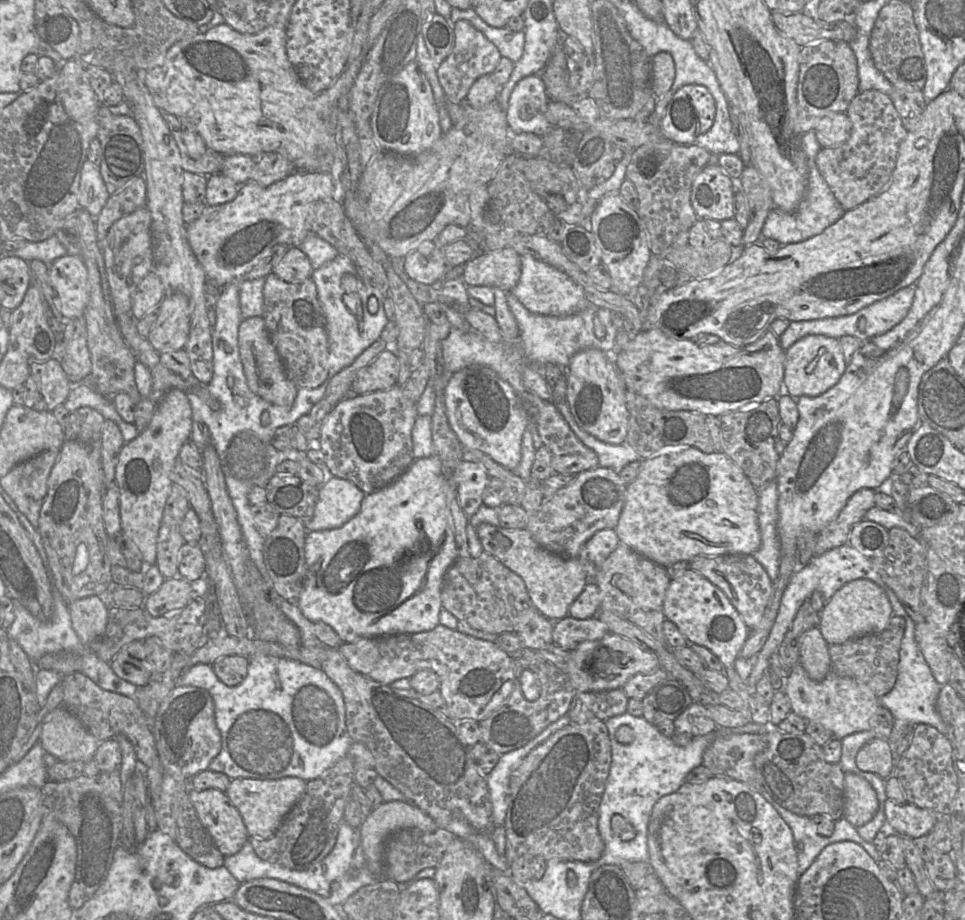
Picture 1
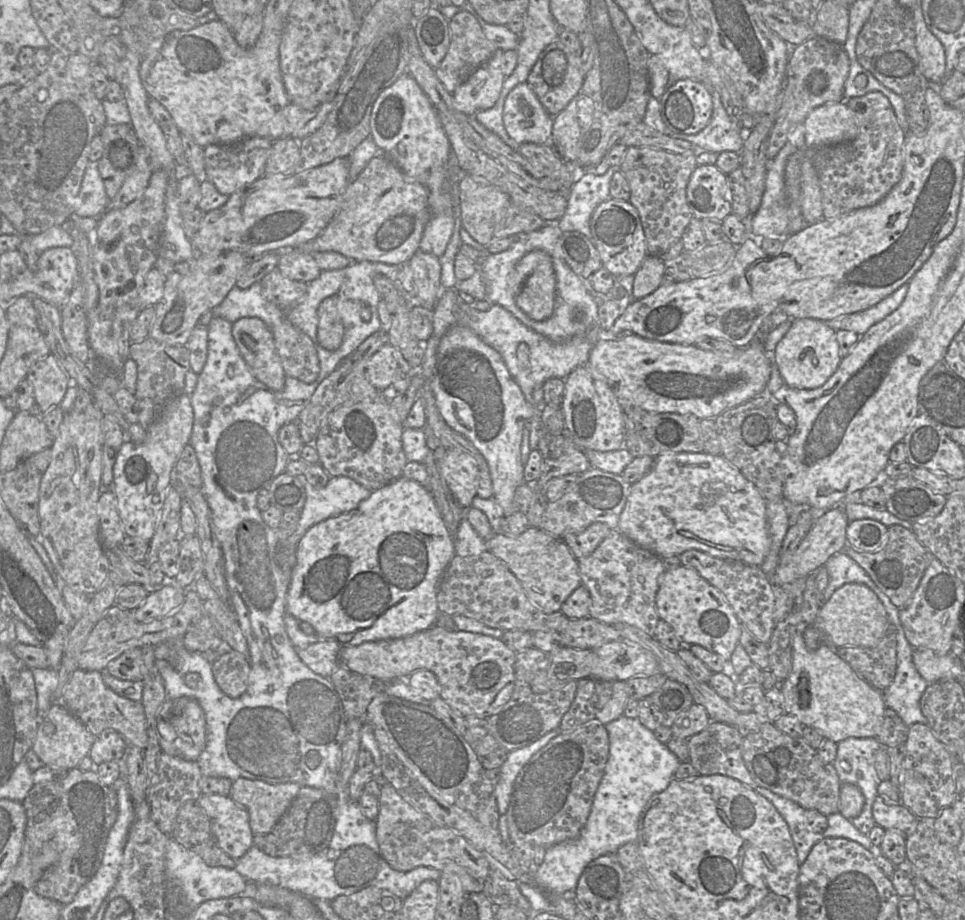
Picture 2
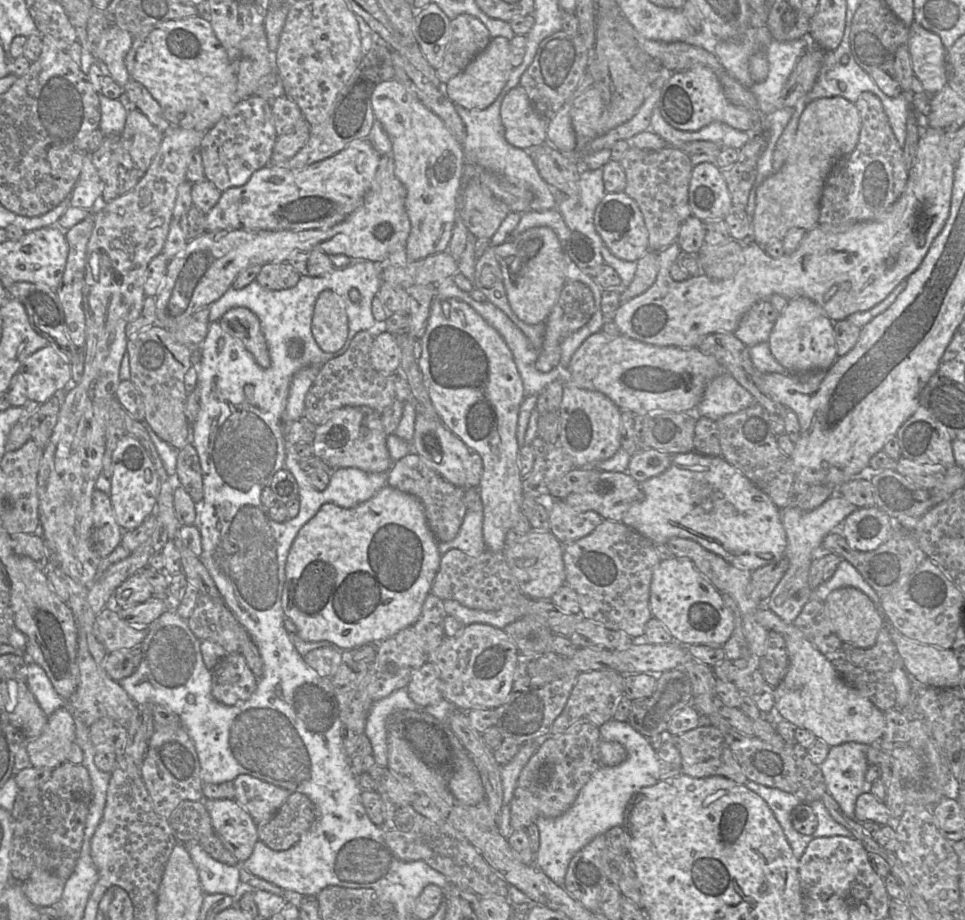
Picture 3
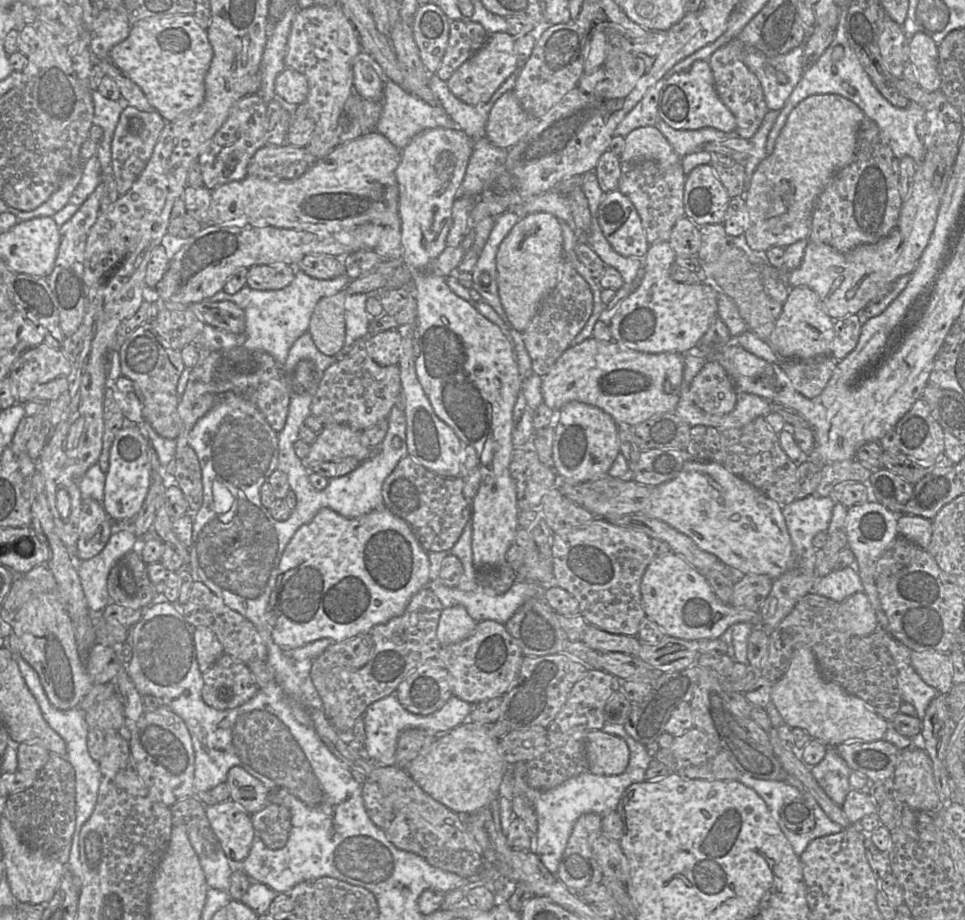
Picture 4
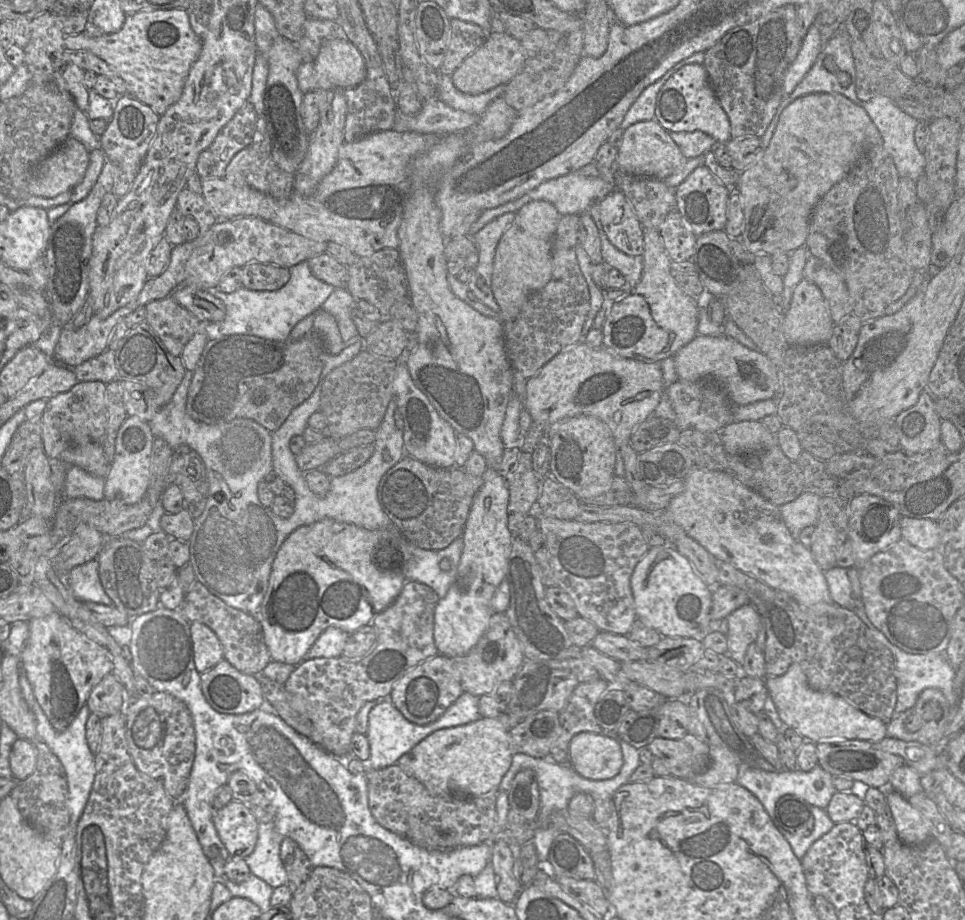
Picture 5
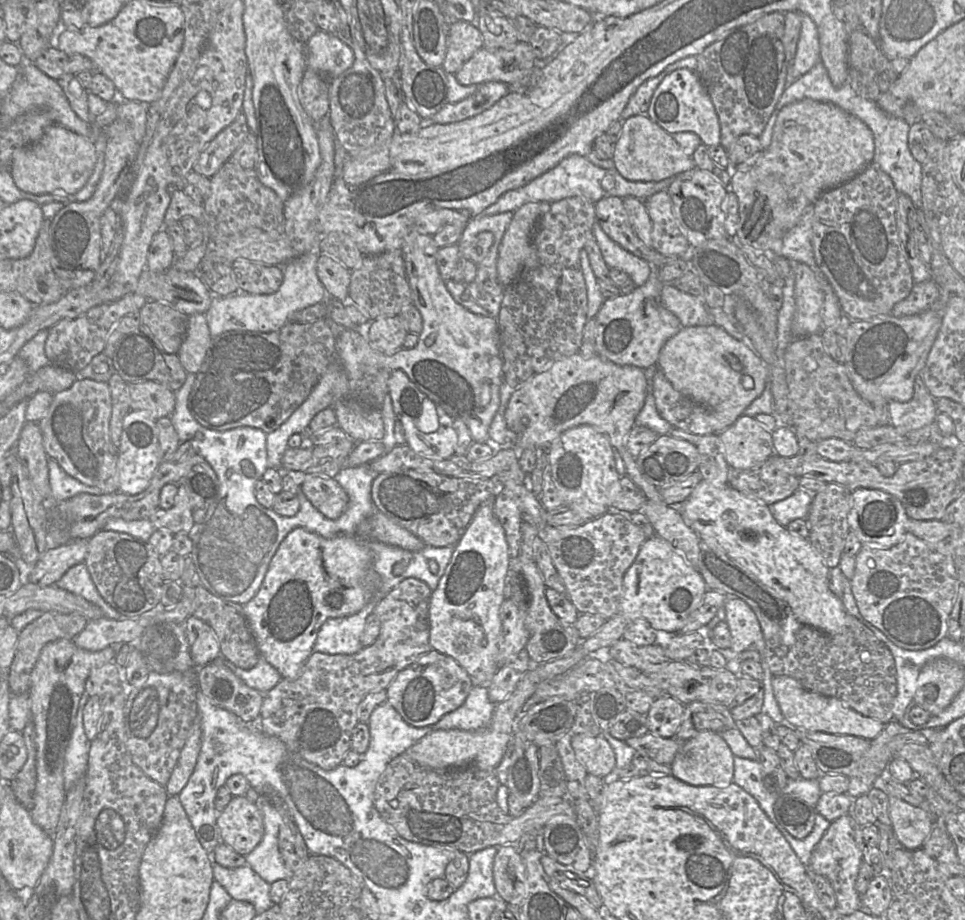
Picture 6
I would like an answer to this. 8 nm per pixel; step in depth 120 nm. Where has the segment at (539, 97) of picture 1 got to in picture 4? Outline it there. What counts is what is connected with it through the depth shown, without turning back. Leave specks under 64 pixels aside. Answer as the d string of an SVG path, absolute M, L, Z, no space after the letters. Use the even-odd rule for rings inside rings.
M513 91L503 94L490 110L486 135L491 143L509 149L516 145L535 124L520 105Z

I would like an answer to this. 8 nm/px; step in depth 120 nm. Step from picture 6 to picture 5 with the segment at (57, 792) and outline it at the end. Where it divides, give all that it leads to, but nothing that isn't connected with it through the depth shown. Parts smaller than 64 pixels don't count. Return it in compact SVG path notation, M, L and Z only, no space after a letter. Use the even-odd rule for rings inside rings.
M59 612L29 621L29 636L21 651L20 659L21 671L26 674L38 704L57 732L63 732L69 727L82 706L87 703L93 688L113 671L113 662L109 652L75 629Z

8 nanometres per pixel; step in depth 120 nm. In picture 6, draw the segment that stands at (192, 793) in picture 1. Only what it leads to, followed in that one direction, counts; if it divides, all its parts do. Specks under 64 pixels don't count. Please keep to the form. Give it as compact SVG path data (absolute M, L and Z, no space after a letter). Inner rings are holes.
M233 796L229 804L217 814L217 824L223 843L240 855L246 856L261 842L264 834L263 816L250 798L245 796Z

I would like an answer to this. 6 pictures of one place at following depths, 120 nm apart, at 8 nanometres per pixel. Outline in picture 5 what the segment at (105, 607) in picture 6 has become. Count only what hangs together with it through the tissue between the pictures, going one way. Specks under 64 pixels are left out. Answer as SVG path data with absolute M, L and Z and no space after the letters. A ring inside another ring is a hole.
M97 559L73 568L66 575L66 581L75 597L80 601L100 603L106 606L113 605L102 586Z

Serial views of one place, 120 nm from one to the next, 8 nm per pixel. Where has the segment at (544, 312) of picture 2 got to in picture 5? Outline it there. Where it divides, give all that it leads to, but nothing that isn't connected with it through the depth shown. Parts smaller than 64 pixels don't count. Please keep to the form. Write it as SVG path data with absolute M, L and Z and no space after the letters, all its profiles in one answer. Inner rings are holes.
M532 201L515 213L513 223L502 235L495 252L491 285L502 322L516 318L527 297L550 281L552 246L560 216L550 202Z

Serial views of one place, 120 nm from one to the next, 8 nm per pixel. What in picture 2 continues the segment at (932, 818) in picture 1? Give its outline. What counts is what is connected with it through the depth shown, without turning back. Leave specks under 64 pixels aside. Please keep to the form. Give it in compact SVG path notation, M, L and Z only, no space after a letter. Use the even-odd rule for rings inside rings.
M878 795L872 806L875 823L885 830L891 829L911 834L918 825L918 818L900 801L894 802L887 795Z

